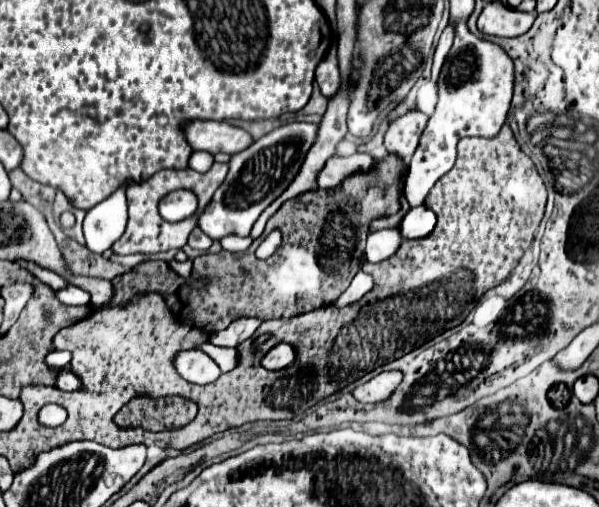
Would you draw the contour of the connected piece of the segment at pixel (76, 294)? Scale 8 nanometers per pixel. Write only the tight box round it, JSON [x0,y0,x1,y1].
[57,285,91,306]

